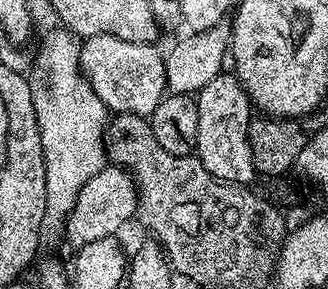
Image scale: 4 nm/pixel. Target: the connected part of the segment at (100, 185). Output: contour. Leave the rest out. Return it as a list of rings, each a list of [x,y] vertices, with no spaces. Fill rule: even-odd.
[[[114,164],[105,166],[97,176],[88,180],[63,224],[68,242],[74,249],[79,249],[93,240],[118,235],[118,231],[138,211],[138,194],[135,190],[134,178],[123,167]]]

